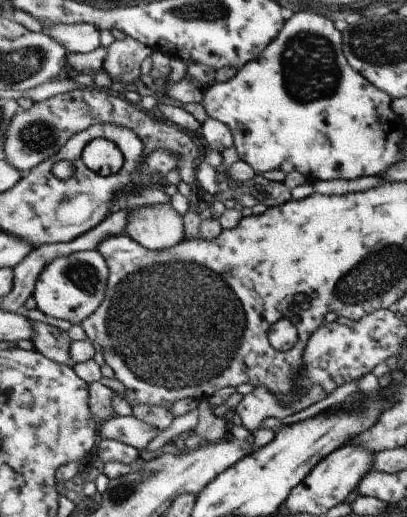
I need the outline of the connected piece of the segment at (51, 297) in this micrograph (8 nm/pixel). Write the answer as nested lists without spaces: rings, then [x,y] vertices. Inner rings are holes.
[[[84,250],[55,259],[42,273],[36,284],[34,300],[37,309],[46,316],[82,324],[99,310],[108,294],[110,268],[98,250]]]

